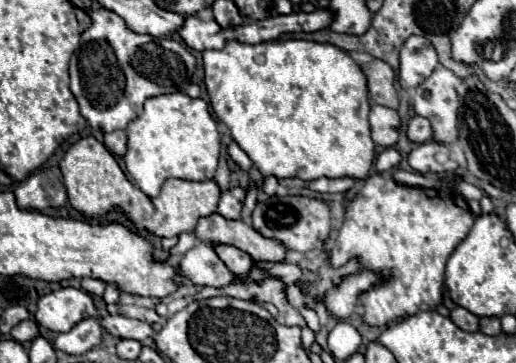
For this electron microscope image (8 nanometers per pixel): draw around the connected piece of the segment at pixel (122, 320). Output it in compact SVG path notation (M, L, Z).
M106 315L100 319L104 329L120 339L134 339L144 341L148 337L154 337L154 325L140 321L140 319L128 319L122 315Z

